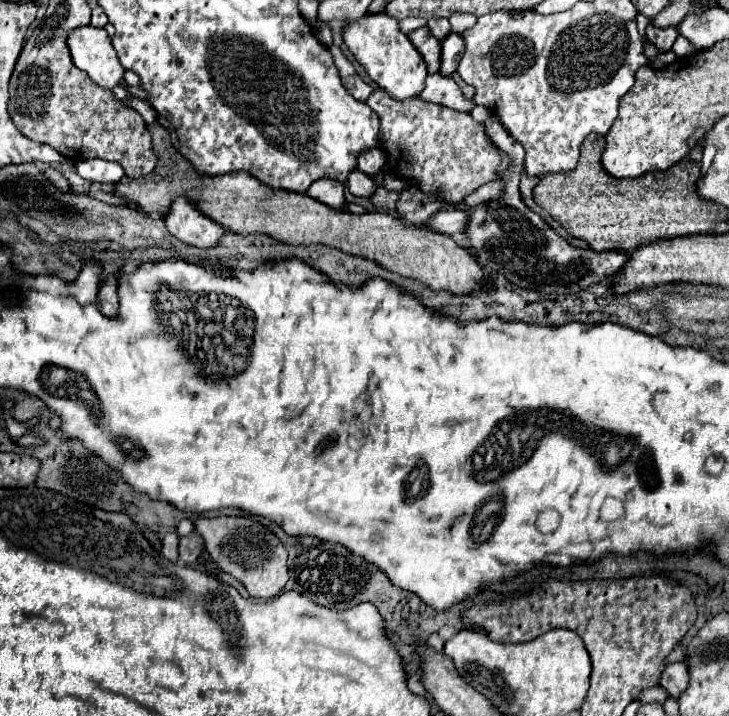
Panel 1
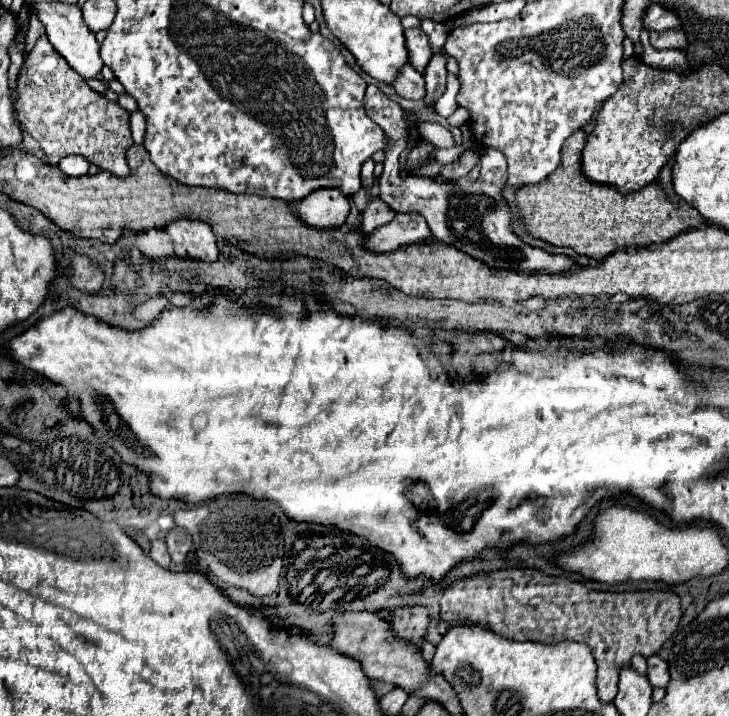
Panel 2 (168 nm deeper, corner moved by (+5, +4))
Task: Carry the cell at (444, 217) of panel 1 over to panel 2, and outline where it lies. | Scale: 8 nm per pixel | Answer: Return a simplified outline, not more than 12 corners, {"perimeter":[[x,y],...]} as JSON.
{"perimeter":[[417,213],[375,229],[365,247],[377,253],[419,243],[431,231]]}

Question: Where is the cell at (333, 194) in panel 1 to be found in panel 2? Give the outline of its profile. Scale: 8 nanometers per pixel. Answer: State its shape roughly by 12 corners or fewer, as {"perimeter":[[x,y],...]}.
{"perimeter":[[325,187],[297,201],[309,227],[341,227],[349,199]]}

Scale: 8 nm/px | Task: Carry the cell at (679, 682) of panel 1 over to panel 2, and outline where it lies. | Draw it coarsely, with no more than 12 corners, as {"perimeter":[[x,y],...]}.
{"perimeter":[[659,657],[647,659],[647,679],[653,687],[667,687],[669,665]]}

